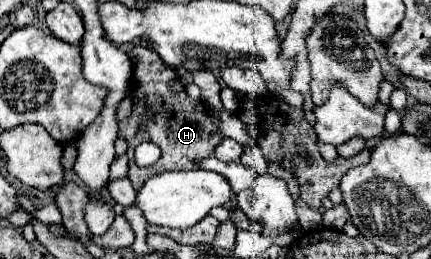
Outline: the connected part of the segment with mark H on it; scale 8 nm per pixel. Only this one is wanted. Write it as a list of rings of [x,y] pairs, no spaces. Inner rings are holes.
[[[135,46],[133,52],[137,54],[137,66],[133,70],[133,100],[135,100],[135,110],[133,116],[119,122],[119,136],[127,138],[129,148],[127,148],[127,156],[129,156],[129,174],[127,178],[133,182],[133,188],[139,190],[143,186],[143,182],[147,178],[151,178],[153,174],[161,174],[165,170],[171,168],[187,168],[187,170],[195,170],[199,168],[193,158],[205,158],[213,154],[213,146],[217,146],[217,142],[223,140],[223,136],[217,130],[217,121],[207,111],[203,111],[201,102],[191,102],[187,98],[185,92],[173,94],[169,90],[169,80],[177,78],[177,74],[165,66],[161,62],[161,58],[143,46]],[[145,102],[151,106],[151,110],[155,112],[153,118],[145,118]],[[193,108],[201,108],[202,111],[197,111]],[[141,140],[149,140],[155,142],[161,148],[161,158],[147,168],[139,168],[135,164],[133,158],[133,150]]]

